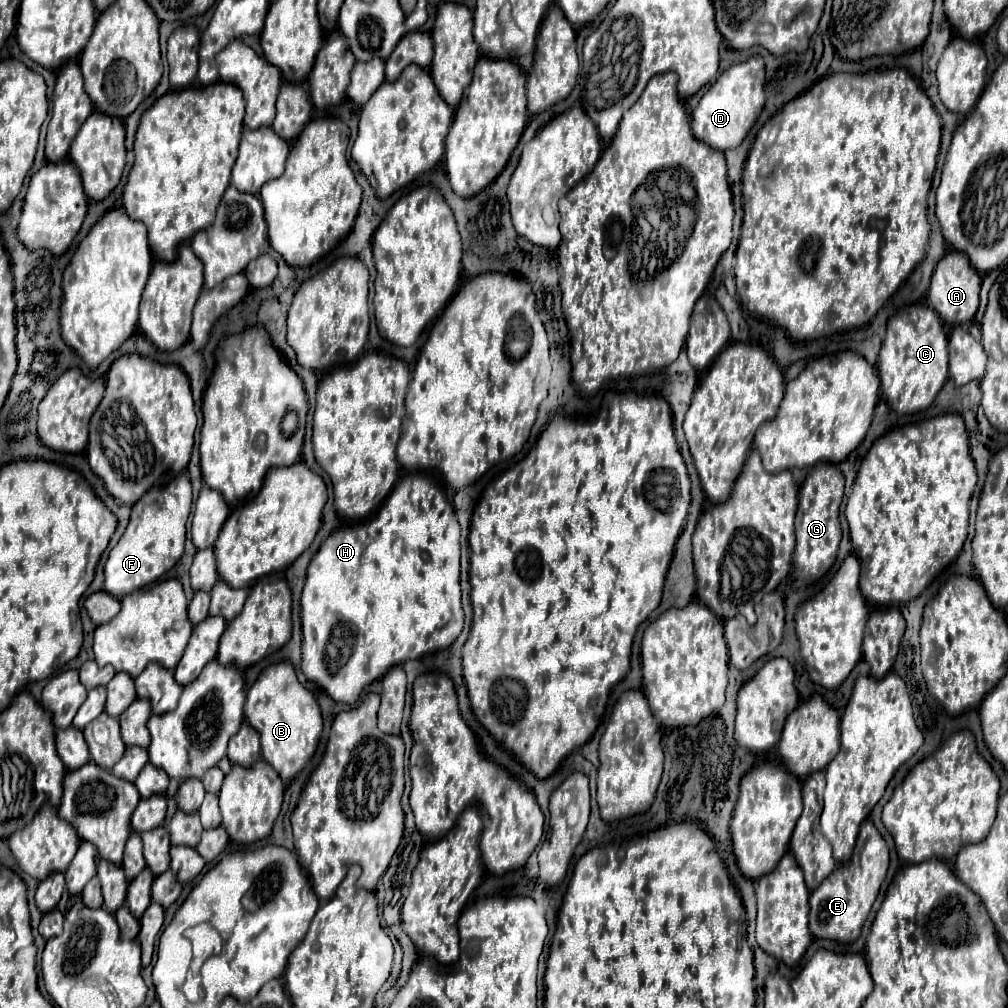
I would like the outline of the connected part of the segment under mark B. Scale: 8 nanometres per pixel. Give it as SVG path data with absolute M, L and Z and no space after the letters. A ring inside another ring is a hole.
M288 660L264 668L246 694L244 716L260 734L262 758L272 764L284 782L290 782L310 760L322 732L322 714L314 694L304 688Z

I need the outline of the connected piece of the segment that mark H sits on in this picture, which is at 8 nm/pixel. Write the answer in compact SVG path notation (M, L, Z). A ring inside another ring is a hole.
M414 472L406 474L396 488L388 494L388 500L384 500L382 508L368 520L356 522L352 526L344 526L334 530L320 546L320 550L312 556L308 564L306 584L302 590L302 632L304 632L304 644L302 644L302 672L308 680L324 686L328 696L336 702L354 704L360 698L360 692L366 684L370 684L376 678L382 678L392 666L402 664L404 660L420 658L426 652L434 652L440 648L450 646L456 636L460 634L464 624L464 612L460 604L460 524L454 514L454 506L446 496L444 486L434 474L426 472Z

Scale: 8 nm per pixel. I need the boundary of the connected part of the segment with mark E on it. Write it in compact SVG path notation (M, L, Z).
M868 818L860 826L860 834L848 862L838 864L832 876L826 876L820 888L810 892L810 930L818 938L838 940L838 942L854 942L860 936L862 924L878 896L878 890L886 878L890 864L890 854L884 838L880 836L874 822Z

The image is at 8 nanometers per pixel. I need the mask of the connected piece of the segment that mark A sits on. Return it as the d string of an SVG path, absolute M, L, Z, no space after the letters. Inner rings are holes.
M950 250L942 256L942 260L936 264L932 274L932 284L928 290L928 304L936 308L938 316L946 324L966 324L974 318L978 310L978 294L980 294L980 274L968 264L968 256L964 252Z

